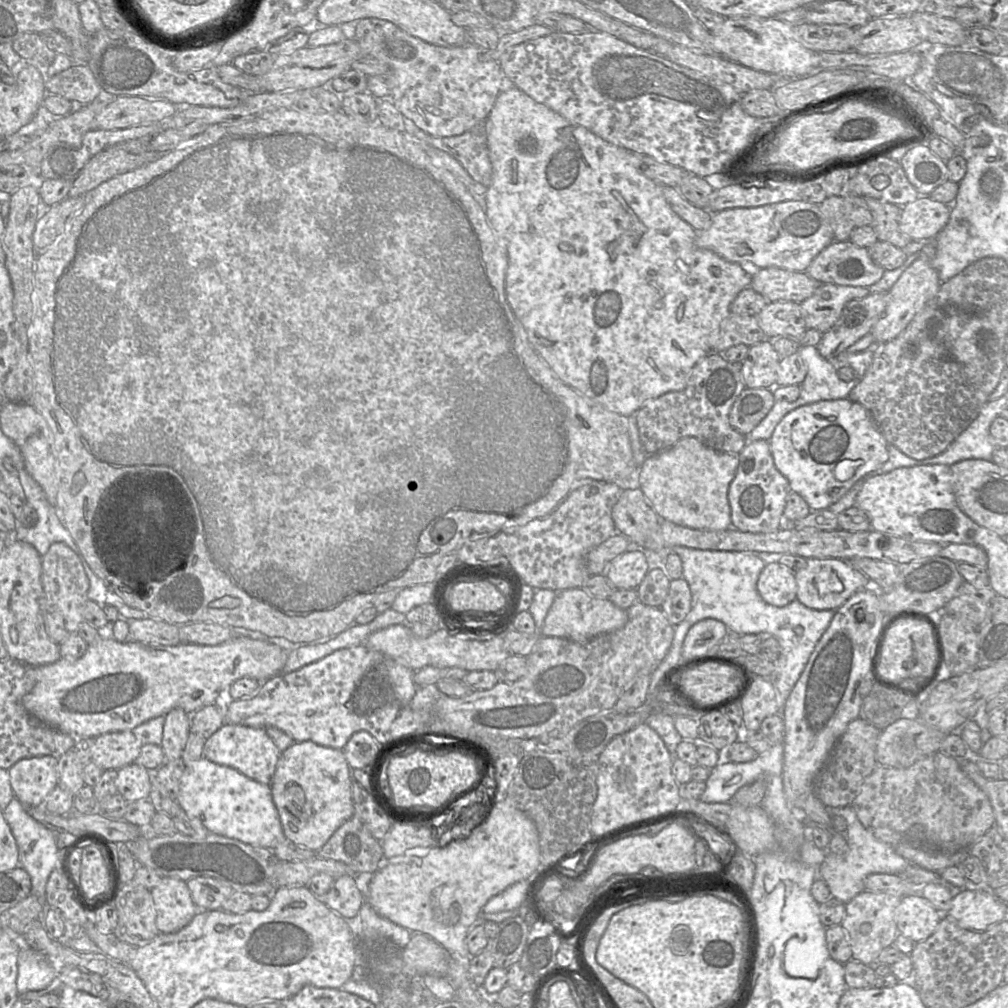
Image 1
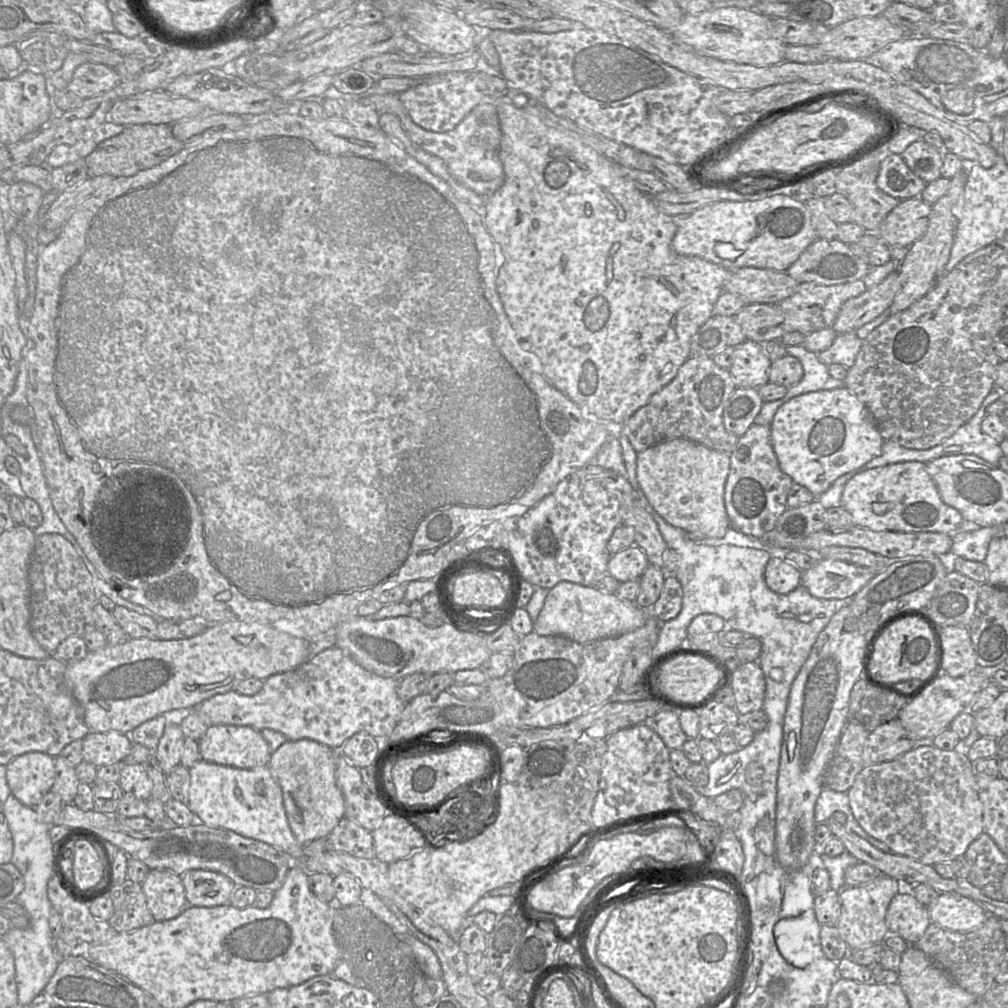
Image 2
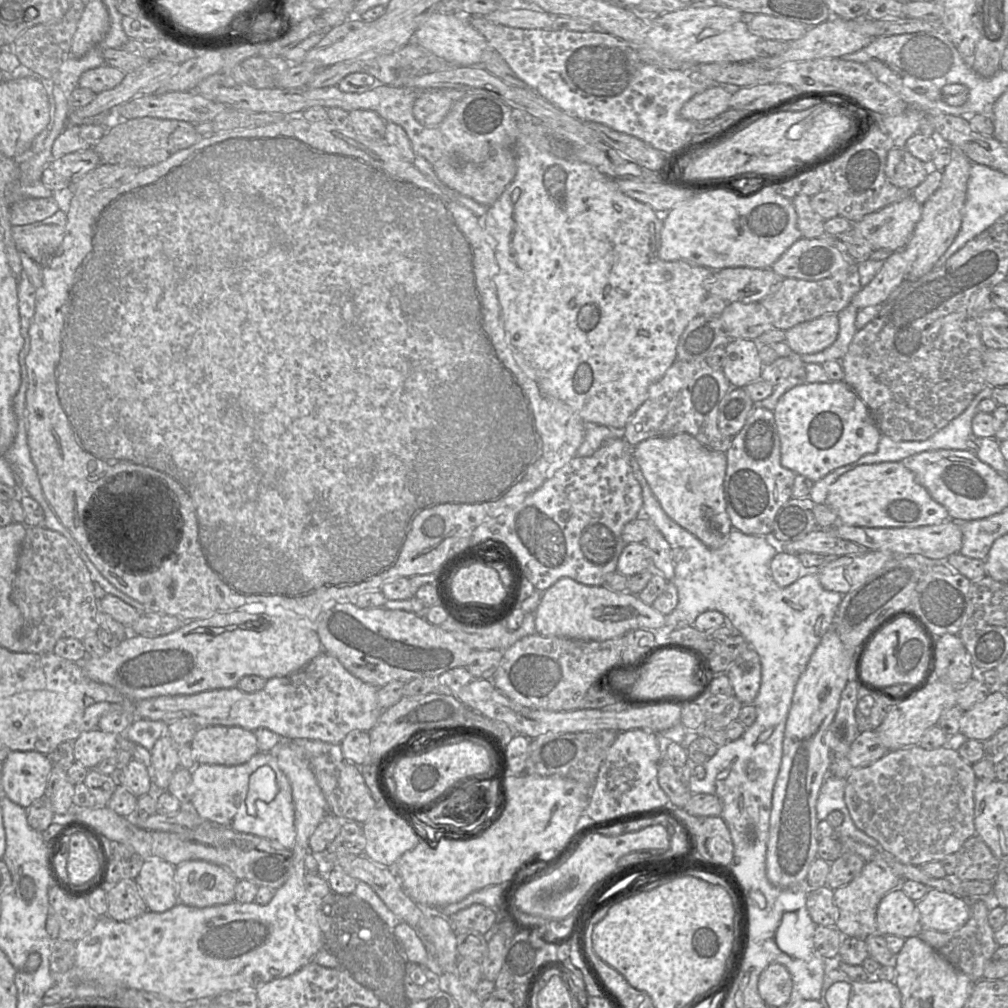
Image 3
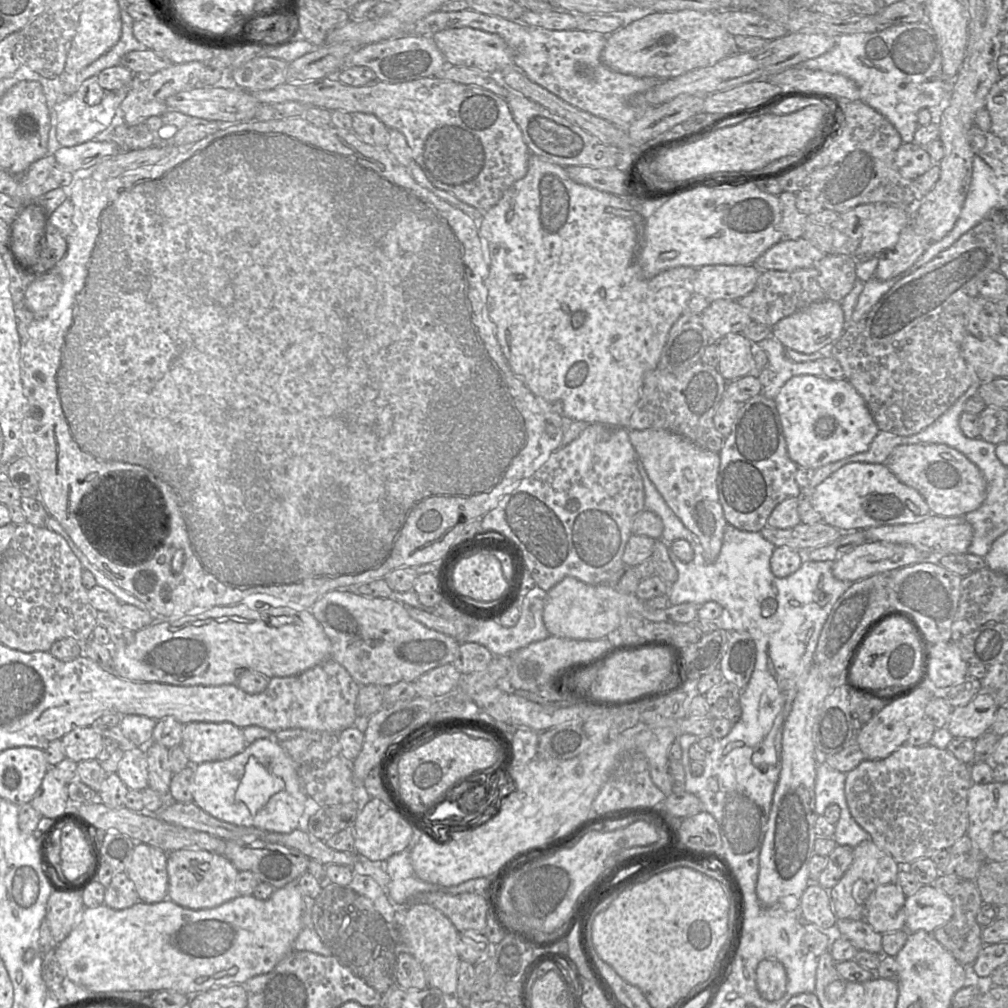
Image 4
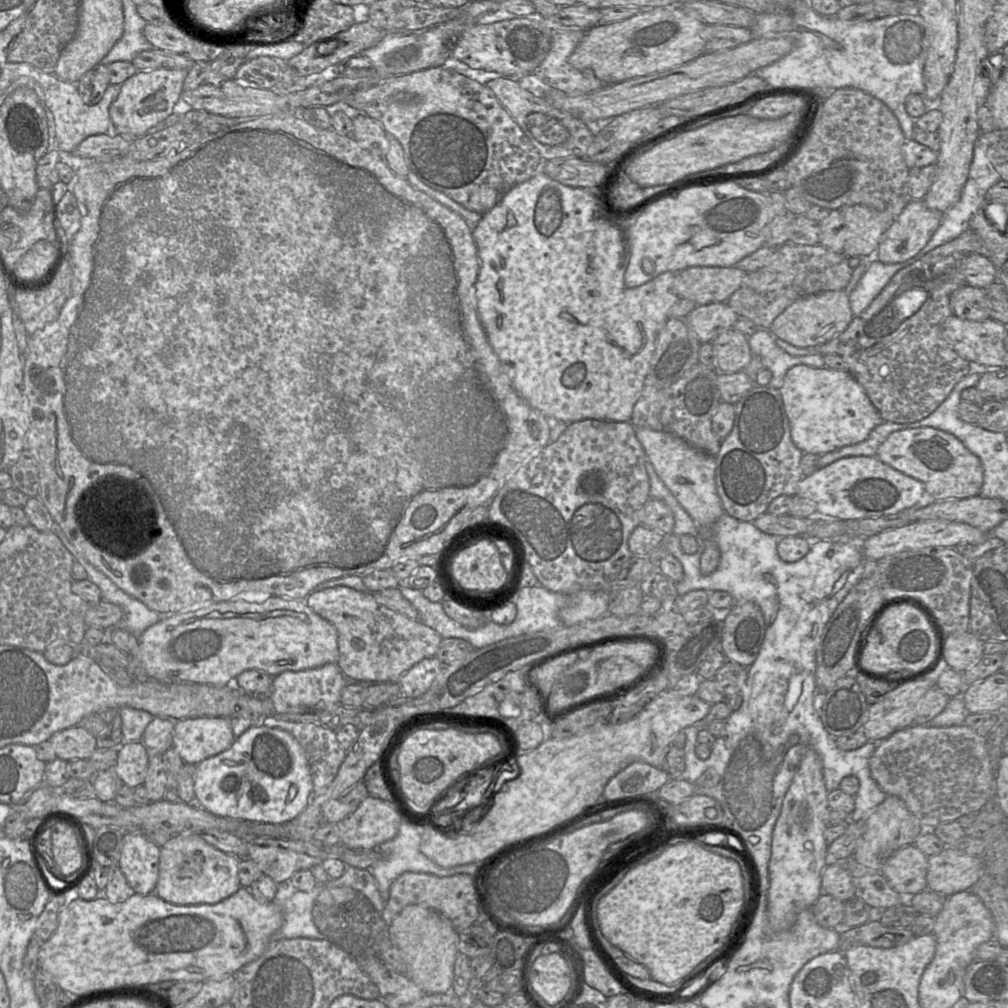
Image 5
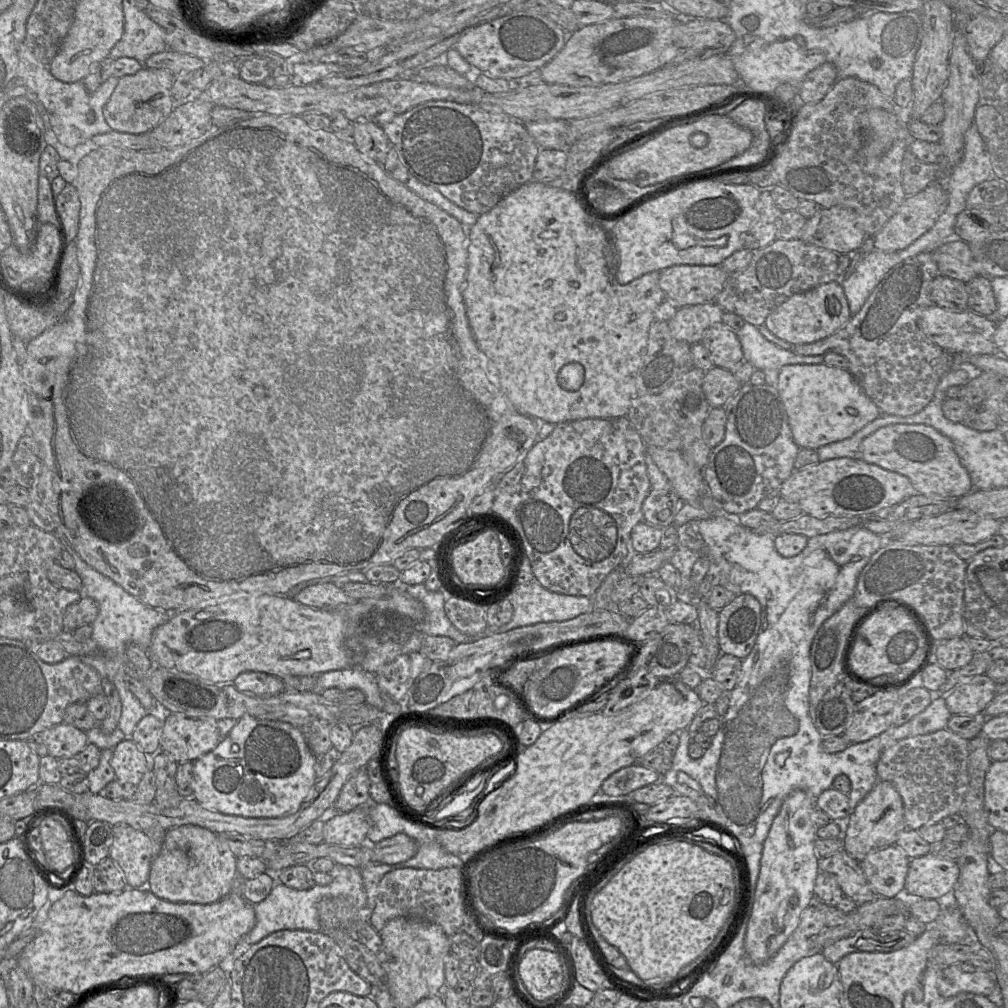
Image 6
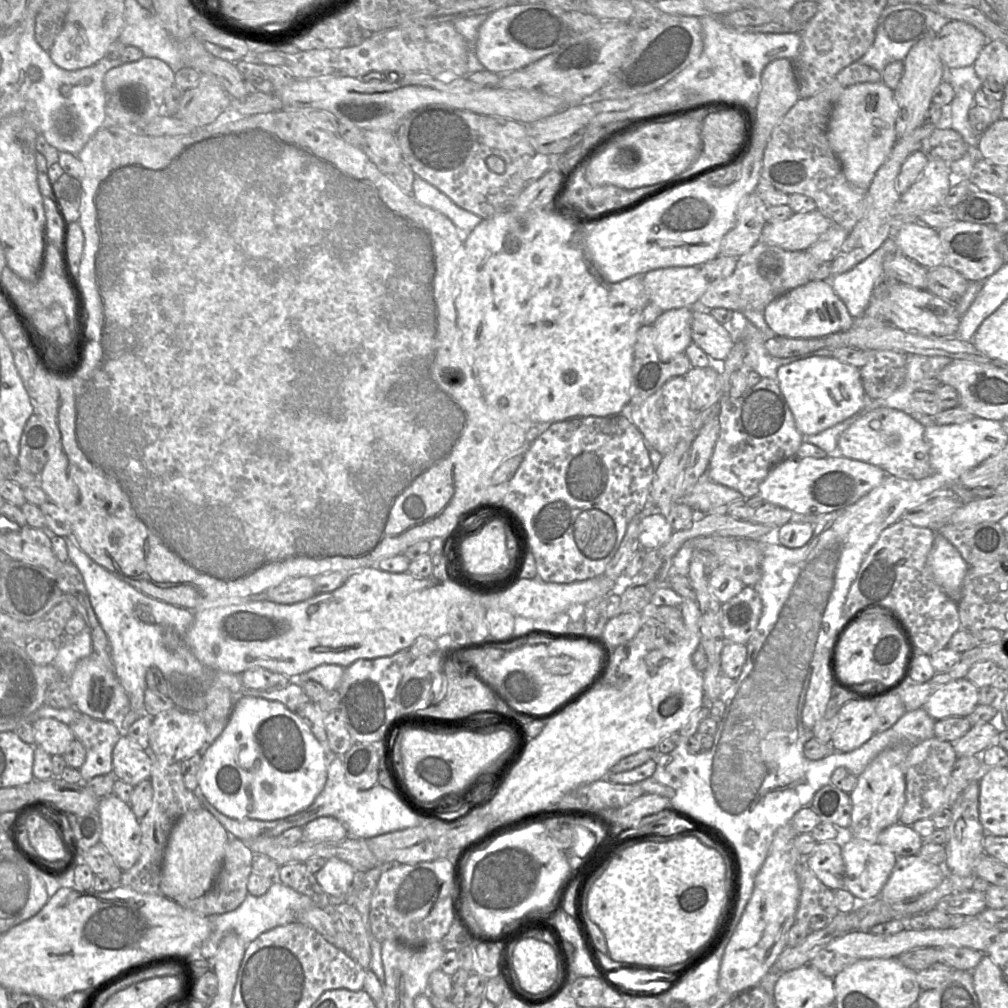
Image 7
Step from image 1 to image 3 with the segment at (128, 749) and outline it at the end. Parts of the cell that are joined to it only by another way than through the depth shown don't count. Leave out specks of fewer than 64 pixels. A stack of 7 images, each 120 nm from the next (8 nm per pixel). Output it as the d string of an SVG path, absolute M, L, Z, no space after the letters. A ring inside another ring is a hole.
M99 728L83 732L73 741L75 761L88 769L96 768L102 760L118 749L118 736Z

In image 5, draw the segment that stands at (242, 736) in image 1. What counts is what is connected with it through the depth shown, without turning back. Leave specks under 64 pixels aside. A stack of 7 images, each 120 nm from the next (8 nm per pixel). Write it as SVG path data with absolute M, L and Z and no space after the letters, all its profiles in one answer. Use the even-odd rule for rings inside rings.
M198 717L174 721L173 746L184 763L198 765L231 747L235 741L231 720Z

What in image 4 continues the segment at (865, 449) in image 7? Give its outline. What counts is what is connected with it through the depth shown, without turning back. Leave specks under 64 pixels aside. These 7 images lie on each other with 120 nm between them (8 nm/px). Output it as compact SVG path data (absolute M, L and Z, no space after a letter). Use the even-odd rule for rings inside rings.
M945 444L897 446L885 465L902 483L922 495L933 515L964 517L980 508L987 495L987 483L980 469L963 453Z

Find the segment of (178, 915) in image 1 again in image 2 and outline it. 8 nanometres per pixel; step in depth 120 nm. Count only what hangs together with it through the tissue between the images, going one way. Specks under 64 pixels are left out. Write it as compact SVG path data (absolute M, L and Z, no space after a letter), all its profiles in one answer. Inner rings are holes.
M150 870L141 887L154 921L173 919L187 906L181 876L171 871Z

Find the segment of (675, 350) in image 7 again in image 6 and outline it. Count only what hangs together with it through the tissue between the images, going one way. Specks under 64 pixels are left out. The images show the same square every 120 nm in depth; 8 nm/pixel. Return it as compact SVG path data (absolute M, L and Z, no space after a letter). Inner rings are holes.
M714 302L684 306L678 309L668 325L674 338L692 346L701 341L710 326L721 323L724 312Z

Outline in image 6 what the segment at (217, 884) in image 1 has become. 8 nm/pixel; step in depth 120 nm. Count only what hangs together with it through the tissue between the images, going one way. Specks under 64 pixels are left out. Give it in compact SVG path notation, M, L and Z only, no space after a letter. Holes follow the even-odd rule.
M194 825L175 827L165 834L161 851L152 862L147 887L157 897L170 902L211 904L233 890L237 861L218 834Z

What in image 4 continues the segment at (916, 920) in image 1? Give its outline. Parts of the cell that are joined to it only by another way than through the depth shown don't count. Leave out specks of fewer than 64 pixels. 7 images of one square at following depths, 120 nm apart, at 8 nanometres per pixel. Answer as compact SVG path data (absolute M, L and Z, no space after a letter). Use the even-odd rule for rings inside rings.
M896 884L879 886L868 898L865 921L881 934L906 929L906 899Z

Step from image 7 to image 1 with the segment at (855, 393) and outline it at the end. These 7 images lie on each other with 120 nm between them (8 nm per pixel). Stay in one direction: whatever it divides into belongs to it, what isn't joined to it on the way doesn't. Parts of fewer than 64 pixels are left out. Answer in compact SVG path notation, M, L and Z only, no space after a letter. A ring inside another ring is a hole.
M849 398L821 400L786 414L769 439L777 470L811 510L826 509L888 459L888 443L868 410Z

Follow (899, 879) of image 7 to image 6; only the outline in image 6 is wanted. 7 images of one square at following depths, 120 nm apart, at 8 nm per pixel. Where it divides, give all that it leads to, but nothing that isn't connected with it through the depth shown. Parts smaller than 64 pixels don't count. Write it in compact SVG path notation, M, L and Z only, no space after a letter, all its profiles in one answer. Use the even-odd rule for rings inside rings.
M928 853L910 860L904 890L924 899L948 897L959 874L957 861Z

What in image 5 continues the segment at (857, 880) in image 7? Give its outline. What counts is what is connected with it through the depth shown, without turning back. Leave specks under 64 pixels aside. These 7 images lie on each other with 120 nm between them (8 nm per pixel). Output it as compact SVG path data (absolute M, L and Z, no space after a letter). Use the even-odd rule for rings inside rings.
M914 845L901 847L885 862L880 873L900 894L916 895L927 889L928 856Z

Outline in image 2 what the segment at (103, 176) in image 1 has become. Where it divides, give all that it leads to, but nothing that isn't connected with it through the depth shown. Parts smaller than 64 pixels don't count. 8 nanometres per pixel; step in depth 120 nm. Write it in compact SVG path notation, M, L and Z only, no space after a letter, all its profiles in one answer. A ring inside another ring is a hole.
M132 125L112 138L100 143L84 160L88 177L110 175L115 178L132 176L154 167L184 148L184 144L172 133L171 125Z

